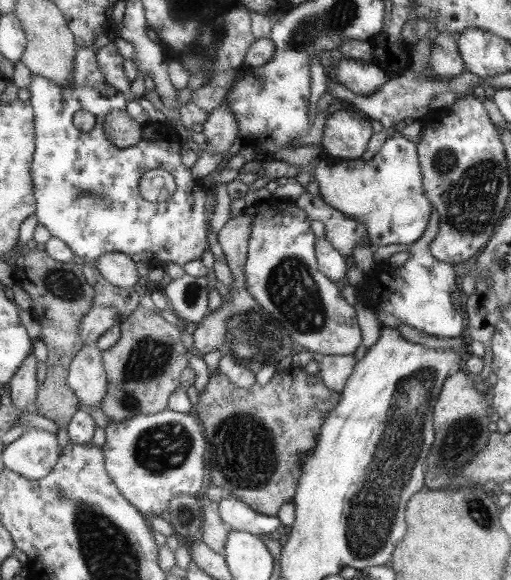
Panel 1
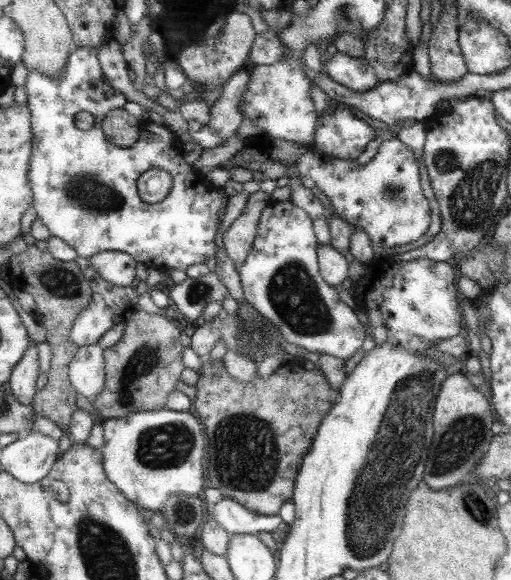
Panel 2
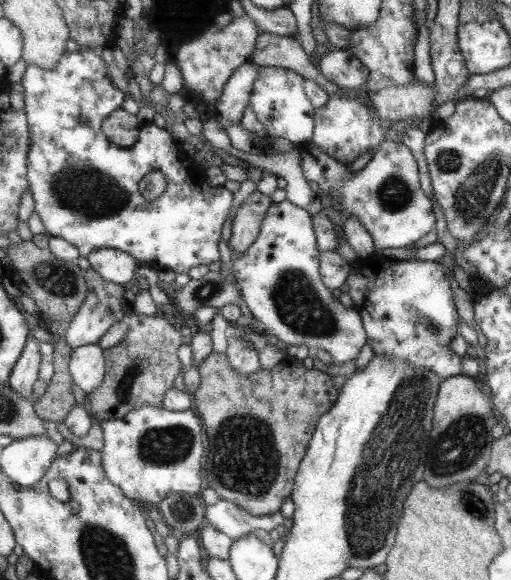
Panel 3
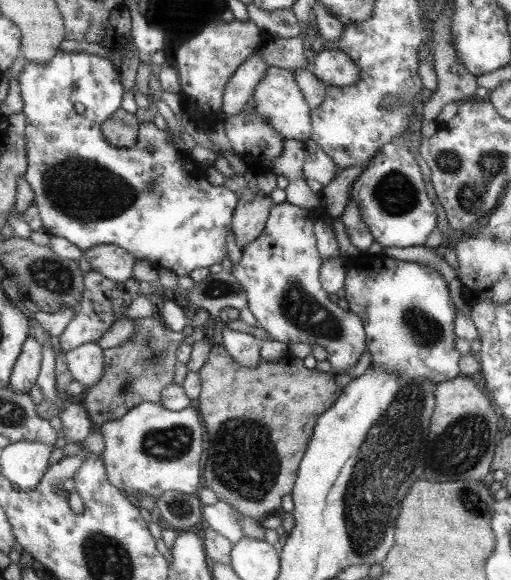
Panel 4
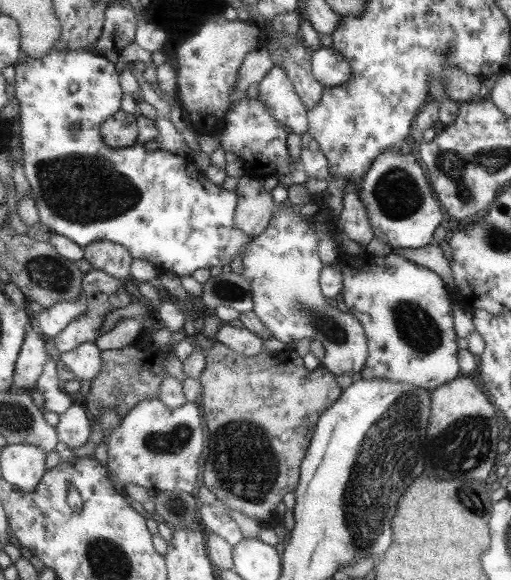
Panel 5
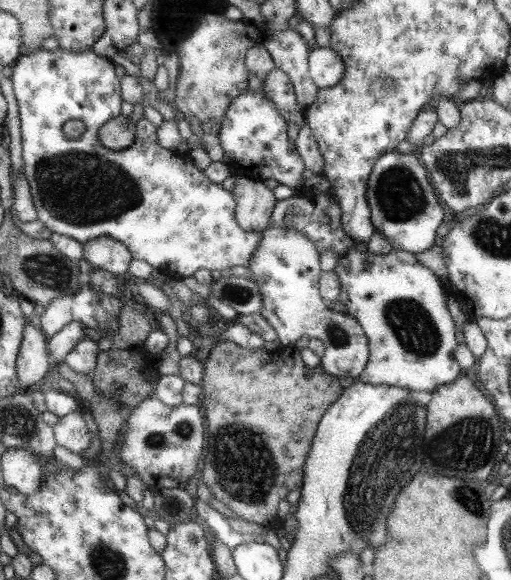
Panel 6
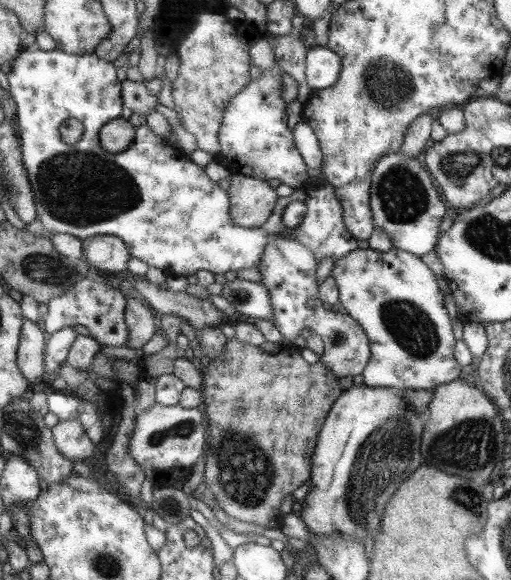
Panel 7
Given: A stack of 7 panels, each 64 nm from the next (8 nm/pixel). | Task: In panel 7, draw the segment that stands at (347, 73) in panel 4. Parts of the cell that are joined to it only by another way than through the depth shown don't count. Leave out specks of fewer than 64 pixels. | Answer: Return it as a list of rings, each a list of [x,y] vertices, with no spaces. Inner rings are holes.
[[[309,47],[306,58],[306,80],[310,88],[320,90],[334,87],[341,69],[338,54],[327,47]]]

